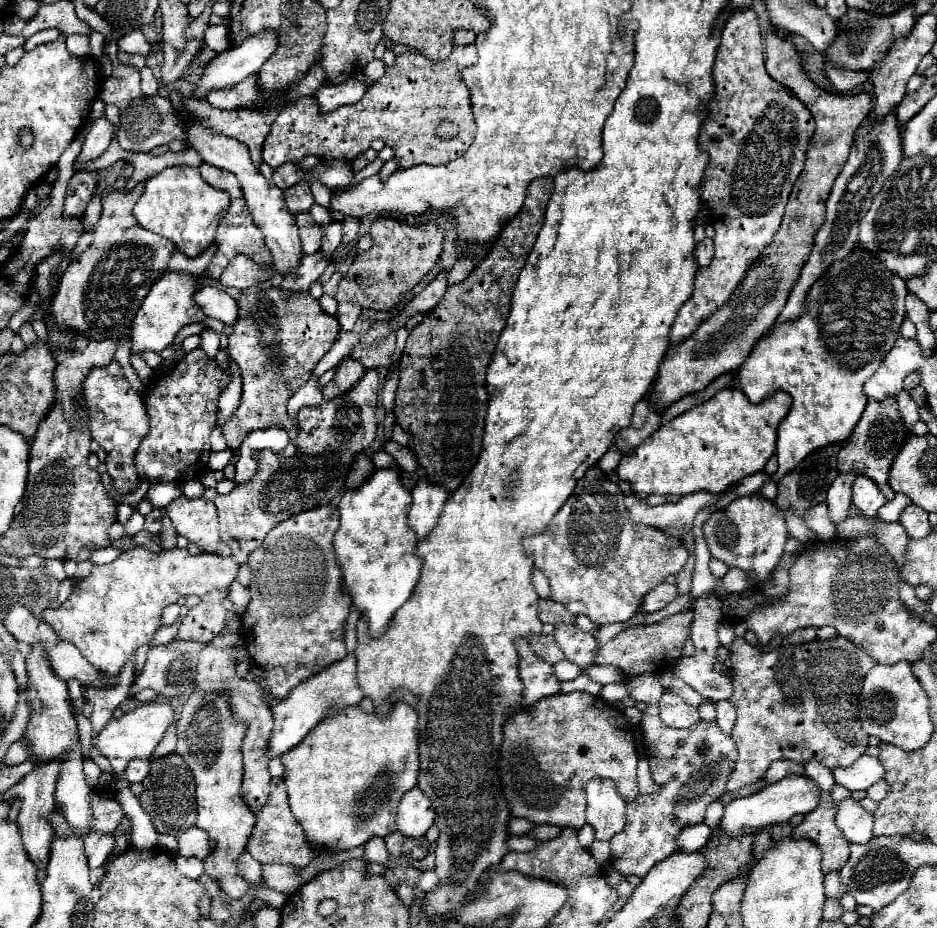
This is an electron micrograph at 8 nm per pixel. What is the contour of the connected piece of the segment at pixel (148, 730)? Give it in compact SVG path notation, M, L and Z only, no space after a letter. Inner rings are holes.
M149 702L149 704L141 704L137 706L133 712L125 714L121 720L111 720L103 732L97 738L97 748L99 752L111 762L111 768L115 772L117 778L121 778L125 774L127 764L133 758L145 758L149 760L149 756L153 754L155 746L161 742L161 738L165 736L167 728L175 724L175 710L171 704L163 704L163 702Z

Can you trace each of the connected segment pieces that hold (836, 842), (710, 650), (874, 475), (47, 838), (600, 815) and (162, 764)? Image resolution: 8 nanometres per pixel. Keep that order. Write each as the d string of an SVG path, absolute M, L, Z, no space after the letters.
M835 802L831 806L825 806L825 804L817 806L793 830L793 840L805 838L821 848L823 874L841 870L849 860L849 842L845 840L845 836L841 836L841 830L833 820L835 808L837 808Z
M705 594L701 598L697 598L695 602L695 620L691 624L691 640L695 644L695 654L689 656L689 658L681 658L677 660L677 664L673 666L673 674L677 674L677 678L685 680L693 690L697 690L701 696L709 698L709 700L725 700L731 696L733 692L733 684L731 684L731 678L721 674L721 672L715 672L713 670L713 664L715 664L715 656L717 656L717 650L721 646L719 638L717 638L717 624L719 620L723 618L723 612L721 612L721 600L713 594Z
M895 396L885 398L881 402L869 400L861 420L857 422L857 426L853 430L853 436L847 440L847 444L837 454L837 470L839 472L857 472L861 476L871 478L879 486L879 490L885 494L885 500L889 502L895 496L895 492L889 488L889 468L891 468L897 452L909 438L909 434L911 432L905 428L905 422L899 414Z
M61 760L41 764L9 790L9 796L17 796L23 802L17 824L23 836L23 846L39 870L43 870L49 864L49 846L51 846L53 830L49 828L49 820L45 816L49 816L49 812L55 810L55 784L57 784L59 772L61 772Z
M593 778L587 784L587 824L591 824L597 832L597 840L611 840L615 834L619 834L625 826L625 800L617 796L617 788L607 778Z
M169 754L165 758L151 762L151 774L143 780L143 794L139 802L143 810L151 816L157 832L179 836L191 826L195 826L195 780L193 772L179 754Z

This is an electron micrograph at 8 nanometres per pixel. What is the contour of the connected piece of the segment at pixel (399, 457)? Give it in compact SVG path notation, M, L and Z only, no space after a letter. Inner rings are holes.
M389 440L389 442L383 444L383 450L389 452L389 454L399 462L399 466L401 466L405 472L409 472L409 474L411 474L411 472L417 472L417 468L419 468L417 458L415 458L415 454L413 454L407 446L401 446L401 444Z

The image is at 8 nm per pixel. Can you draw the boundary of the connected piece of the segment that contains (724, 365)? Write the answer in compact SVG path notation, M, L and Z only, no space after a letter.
M775 30L765 32L765 46L767 46L765 58L767 74L775 82L791 90L793 96L797 96L815 118L815 134L807 148L805 168L793 186L781 228L773 236L773 242L751 264L739 288L735 288L735 292L727 300L725 306L731 306L733 310L713 312L713 316L703 320L701 326L687 340L669 346L661 362L659 376L649 394L649 400L653 400L653 406L657 410L669 408L683 396L691 392L701 392L701 388L707 388L717 376L737 370L751 354L753 346L761 340L761 336L769 332L771 324L777 320L781 308L785 306L785 300L789 298L789 288L793 288L793 284L797 282L801 264L805 264L809 256L813 232L817 232L817 228L825 222L825 200L829 196L833 180L845 166L855 130L869 116L869 110L873 106L869 94L837 96L815 86L801 70L801 56L797 54L795 46Z

